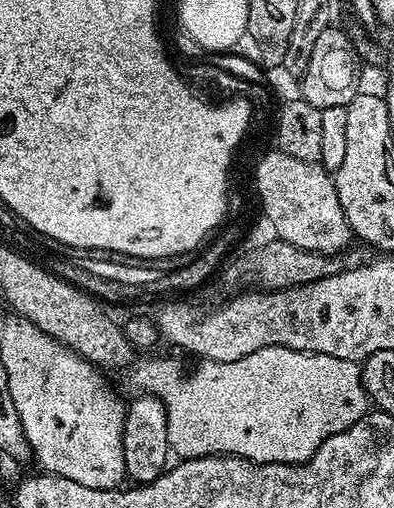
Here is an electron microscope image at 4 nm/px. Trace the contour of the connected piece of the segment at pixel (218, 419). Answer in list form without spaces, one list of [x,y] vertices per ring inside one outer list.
[[[268,347],[259,349],[255,353],[247,353],[247,357],[239,357],[239,361],[227,361],[216,363],[210,359],[201,359],[194,367],[184,367],[173,359],[149,359],[146,363],[138,362],[132,368],[133,383],[141,393],[157,396],[167,413],[167,437],[169,438],[169,450],[174,456],[182,460],[202,459],[205,455],[238,455],[241,459],[250,459],[256,463],[305,463],[335,433],[355,425],[370,410],[371,400],[365,393],[365,386],[361,380],[361,367],[351,361],[343,361],[339,357],[327,357],[310,351],[296,351],[286,347]]]

